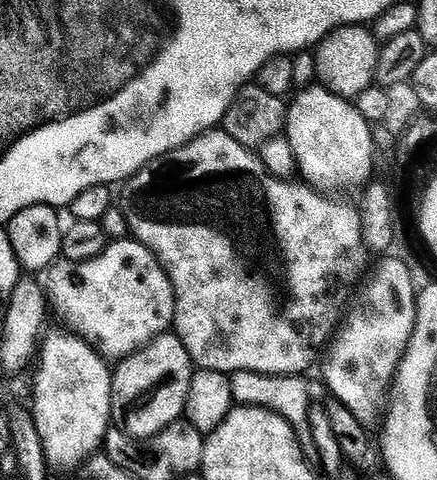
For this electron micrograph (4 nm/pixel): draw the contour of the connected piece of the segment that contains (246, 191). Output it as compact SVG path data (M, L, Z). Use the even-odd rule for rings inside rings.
M221 128L206 131L198 135L191 142L185 142L176 152L176 160L182 160L186 164L192 164L196 168L194 174L188 174L184 178L188 180L174 180L178 176L178 170L174 170L174 162L158 164L156 170L144 167L144 176L133 174L131 178L121 183L122 202L120 209L127 220L127 228L133 241L144 244L156 256L156 260L164 268L168 280L174 289L174 321L173 333L184 344L188 356L193 360L198 370L219 370L227 376L238 370L251 370L257 374L284 374L287 376L302 376L306 369L318 358L318 349L325 347L333 339L351 301L350 289L362 270L362 215L357 209L350 206L338 207L334 202L328 202L319 191L305 185L294 182L288 183L281 178L273 178L264 168L261 157L255 151L236 144L232 136L228 136ZM206 162L226 162L224 170L220 172L204 172Z

